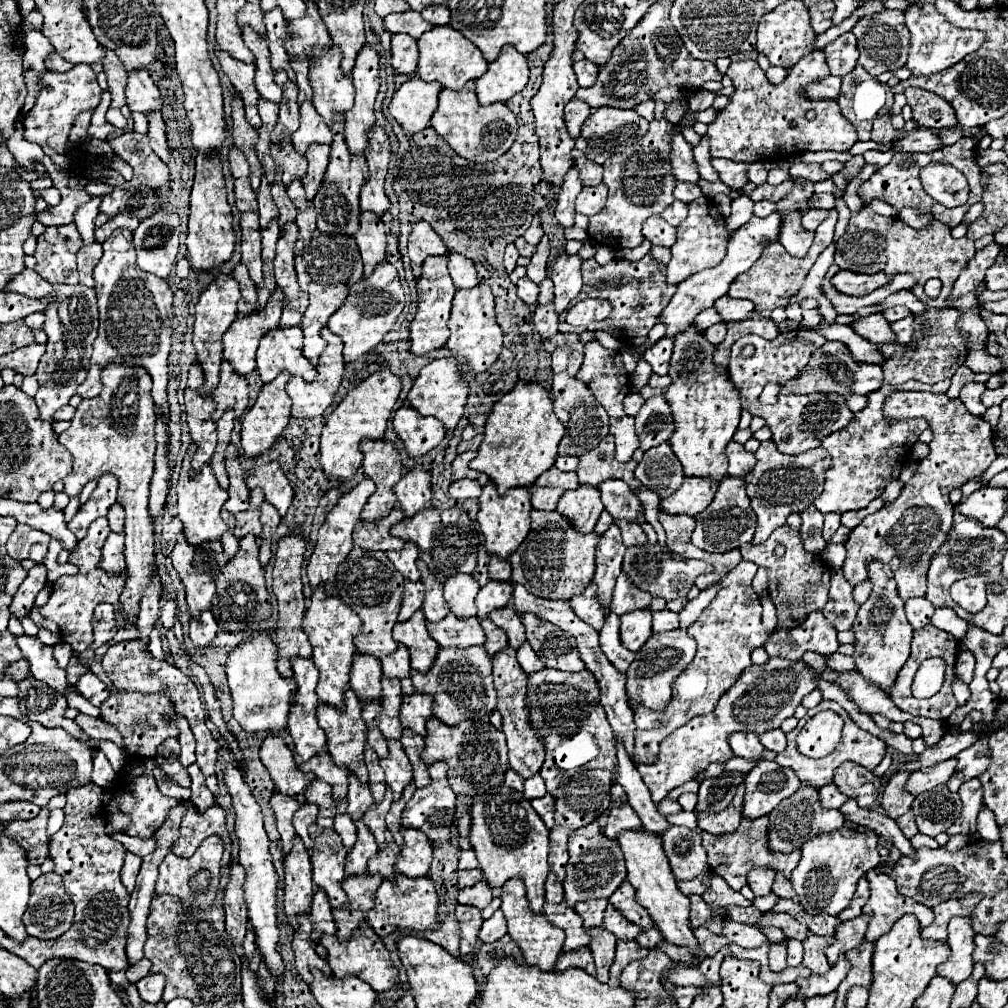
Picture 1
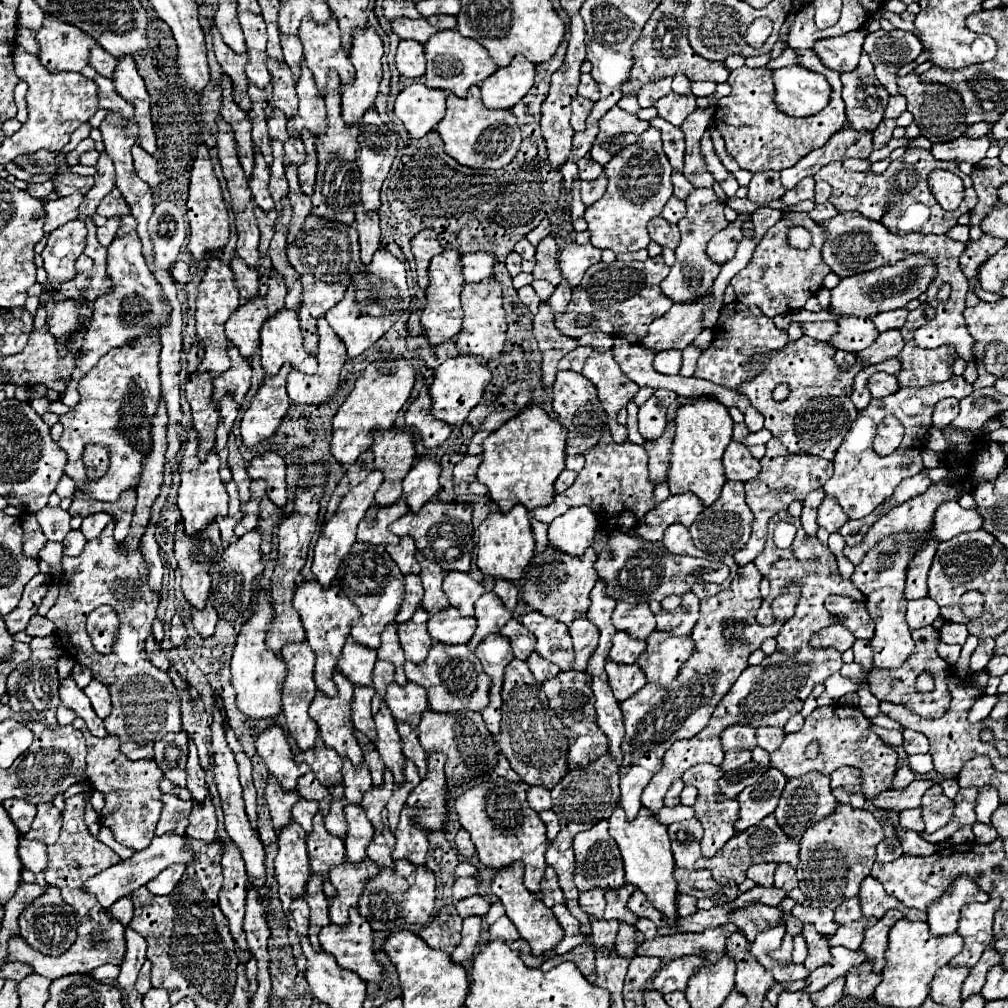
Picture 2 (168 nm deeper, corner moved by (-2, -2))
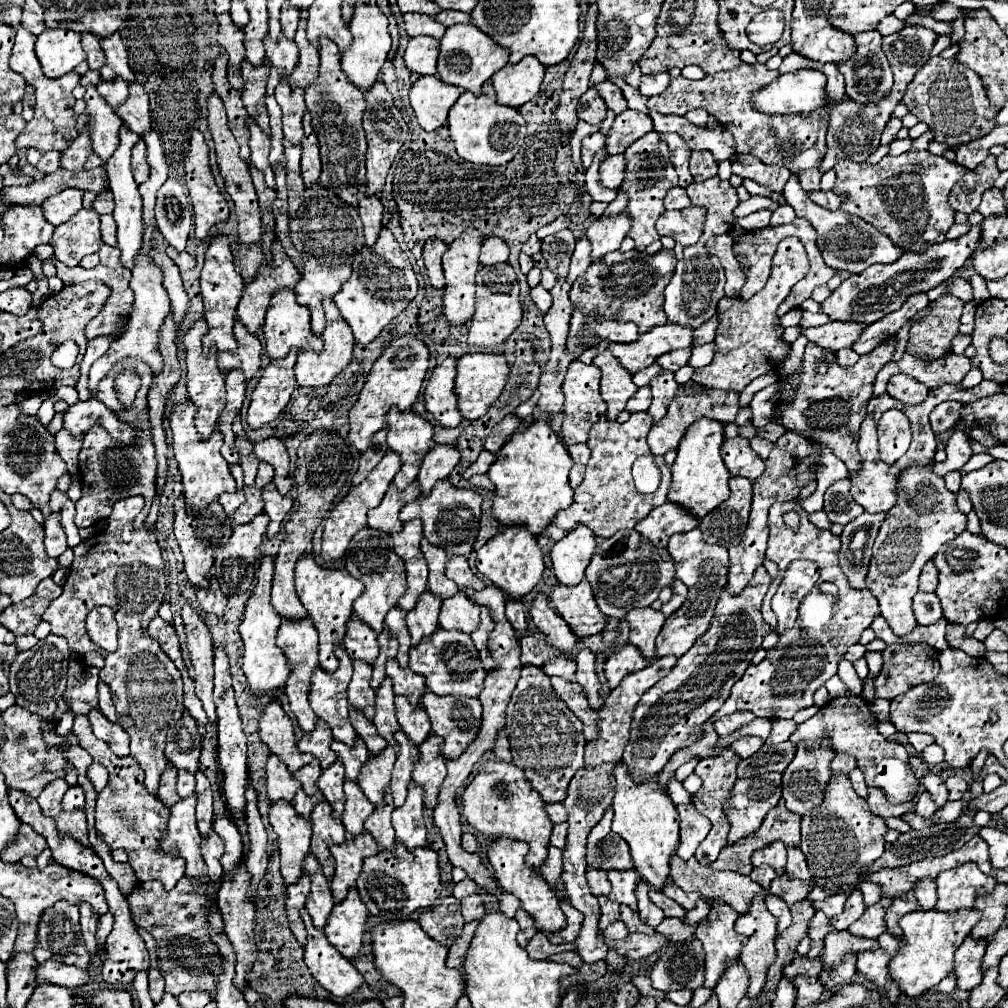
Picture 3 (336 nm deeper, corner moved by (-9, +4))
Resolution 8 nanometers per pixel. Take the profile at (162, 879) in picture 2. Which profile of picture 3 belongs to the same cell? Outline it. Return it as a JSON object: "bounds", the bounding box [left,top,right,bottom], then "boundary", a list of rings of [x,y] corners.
{"bounds":[73,715,185,889],"boundary":[[[87,715],[75,717],[73,733],[79,737],[81,747],[93,757],[93,761],[101,763],[109,771],[107,787],[97,795],[95,829],[103,835],[111,849],[123,847],[129,851],[129,863],[139,881],[161,881],[165,889],[173,889],[185,873],[185,861],[181,857],[163,855],[160,850],[158,840],[167,827],[171,815],[169,809],[153,793],[147,793],[147,787],[143,785],[143,769],[139,769],[139,763],[133,757],[115,757],[111,749],[107,749],[107,745],[91,733]]]}

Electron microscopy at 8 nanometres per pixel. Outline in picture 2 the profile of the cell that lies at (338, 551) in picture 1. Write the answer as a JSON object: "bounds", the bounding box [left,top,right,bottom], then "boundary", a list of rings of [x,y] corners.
{"bounds":[312,469,384,587],"boundary":[[[374,469],[372,473],[368,473],[368,477],[360,485],[356,485],[354,489],[348,491],[348,495],[340,501],[336,513],[324,523],[322,533],[320,533],[320,537],[316,541],[316,547],[314,547],[314,563],[312,563],[312,573],[314,573],[316,581],[322,587],[330,587],[330,581],[334,579],[340,561],[348,555],[352,543],[356,541],[356,527],[358,527],[360,519],[364,517],[364,513],[368,511],[368,507],[372,505],[374,493],[378,491],[378,487],[380,487],[382,481],[384,481],[384,473],[382,471]]]}

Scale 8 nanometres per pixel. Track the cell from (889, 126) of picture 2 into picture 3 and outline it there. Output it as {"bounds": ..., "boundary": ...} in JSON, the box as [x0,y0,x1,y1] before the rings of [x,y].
{"bounds":[881,119,901,145],"boundary":[[[889,119],[889,123],[883,129],[883,135],[881,135],[881,145],[889,145],[897,137],[899,129],[901,129],[901,119]]]}

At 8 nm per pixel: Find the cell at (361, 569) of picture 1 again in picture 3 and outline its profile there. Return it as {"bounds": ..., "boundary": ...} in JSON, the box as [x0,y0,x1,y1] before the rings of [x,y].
{"bounds":[345,527,407,633],"boundary":[[[371,527],[361,529],[353,537],[353,541],[345,553],[345,569],[353,577],[363,581],[363,585],[365,585],[365,593],[353,605],[355,615],[359,617],[359,621],[369,625],[375,633],[381,633],[387,611],[393,609],[397,605],[399,597],[403,597],[403,593],[407,591],[405,561],[395,553],[395,549],[391,545],[391,535],[371,529]]]}

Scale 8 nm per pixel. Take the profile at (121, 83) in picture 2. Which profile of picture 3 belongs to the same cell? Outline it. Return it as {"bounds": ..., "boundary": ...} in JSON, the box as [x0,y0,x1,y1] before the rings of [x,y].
{"bounds":[99,33,135,83],"boundary":[[[119,33],[101,39],[101,47],[105,51],[107,63],[105,67],[99,71],[103,81],[115,81],[115,79],[123,79],[127,83],[135,83],[135,73],[129,67],[129,57],[127,57],[127,47],[123,45],[123,39]]]}

